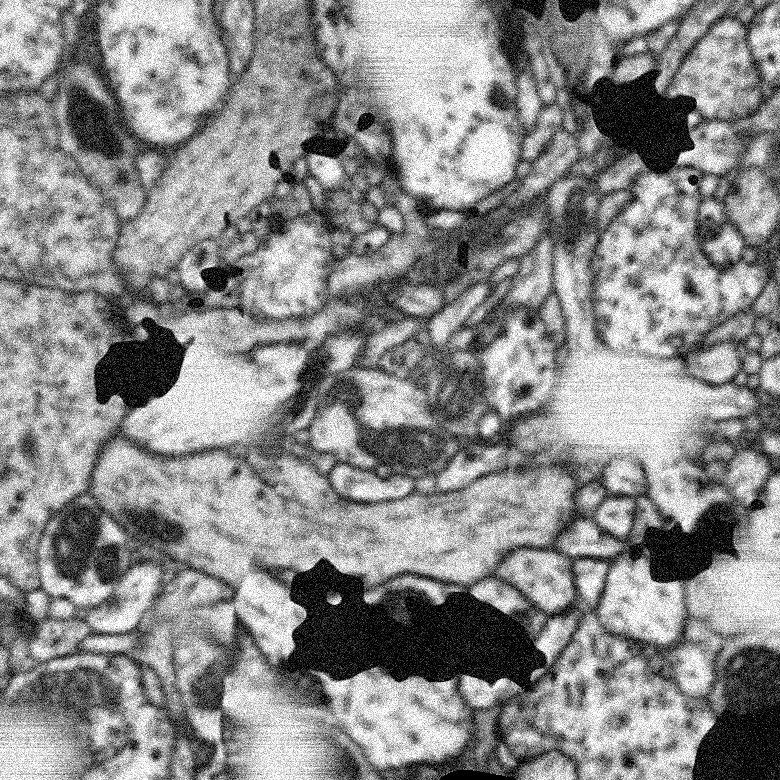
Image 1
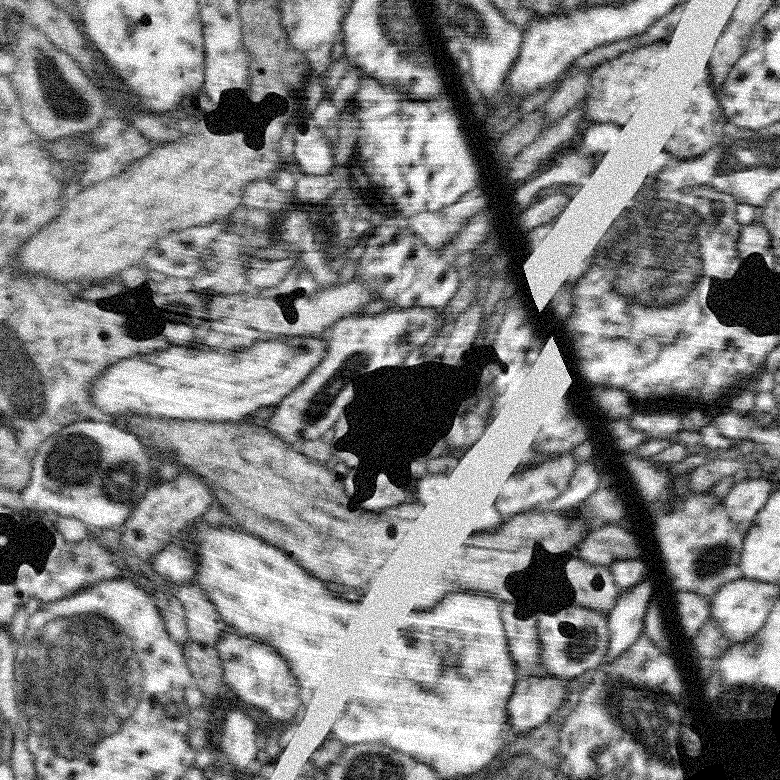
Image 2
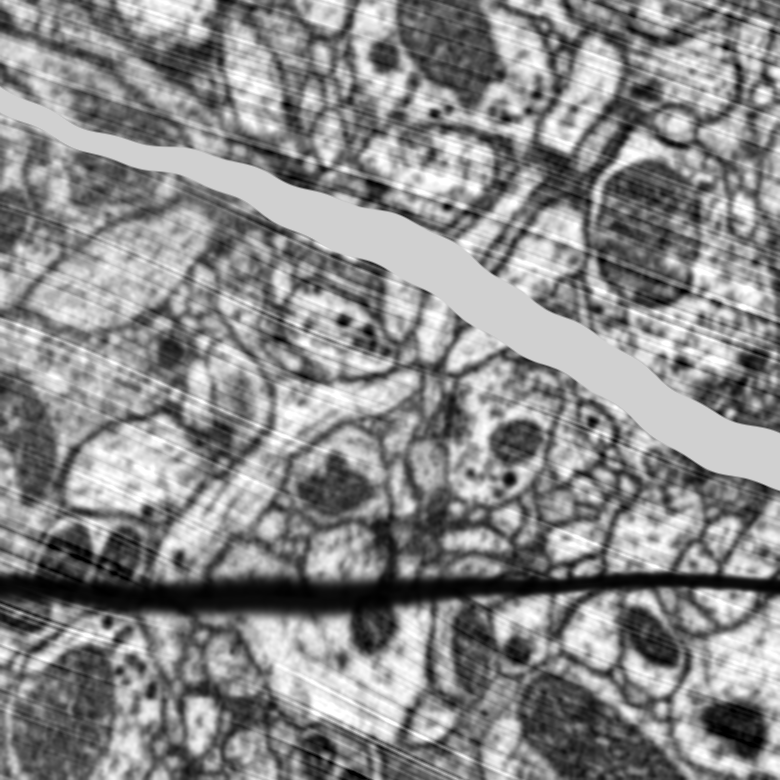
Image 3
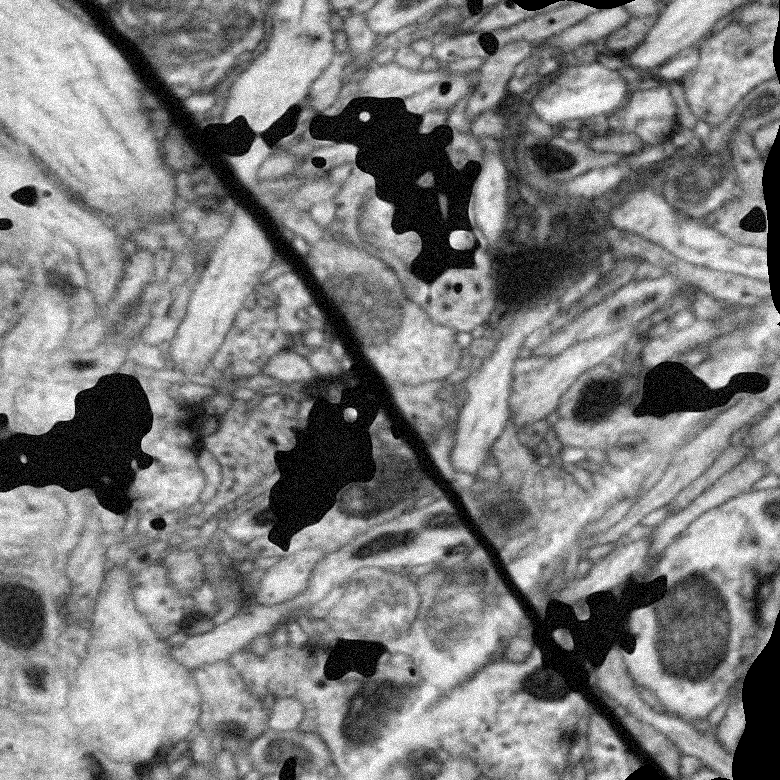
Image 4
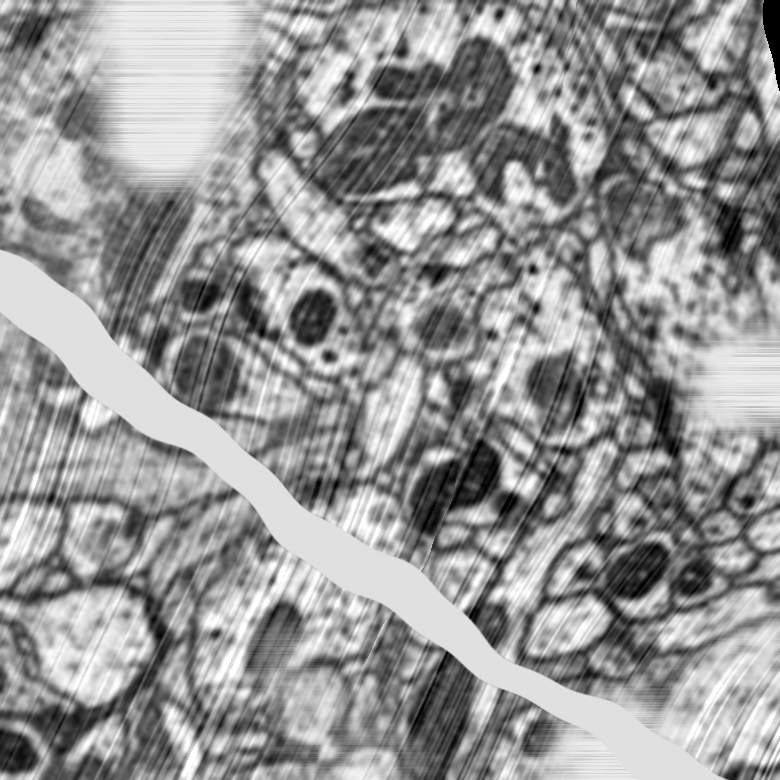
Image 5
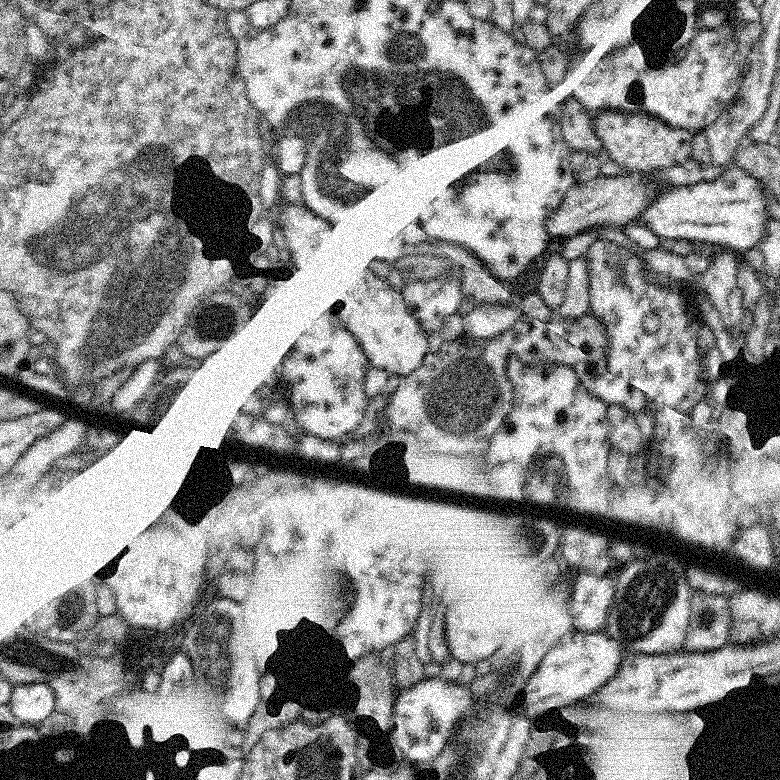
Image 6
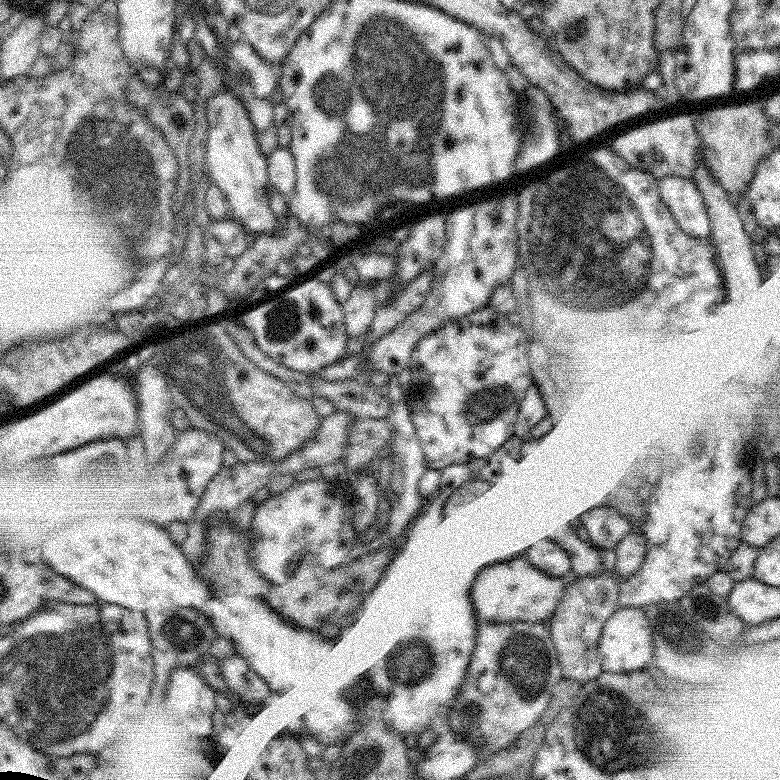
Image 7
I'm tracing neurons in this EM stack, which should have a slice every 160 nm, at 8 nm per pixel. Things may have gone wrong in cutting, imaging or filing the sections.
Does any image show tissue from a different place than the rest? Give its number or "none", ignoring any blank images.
4

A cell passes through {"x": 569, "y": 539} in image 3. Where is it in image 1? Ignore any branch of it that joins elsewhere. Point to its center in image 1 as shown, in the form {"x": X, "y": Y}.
{"x": 624, "y": 476}

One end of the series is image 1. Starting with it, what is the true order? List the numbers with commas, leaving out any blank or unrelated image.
1, 2, 3, 7, 5, 6

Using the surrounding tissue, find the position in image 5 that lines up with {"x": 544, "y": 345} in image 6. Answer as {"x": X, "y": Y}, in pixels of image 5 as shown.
{"x": 537, "y": 259}

